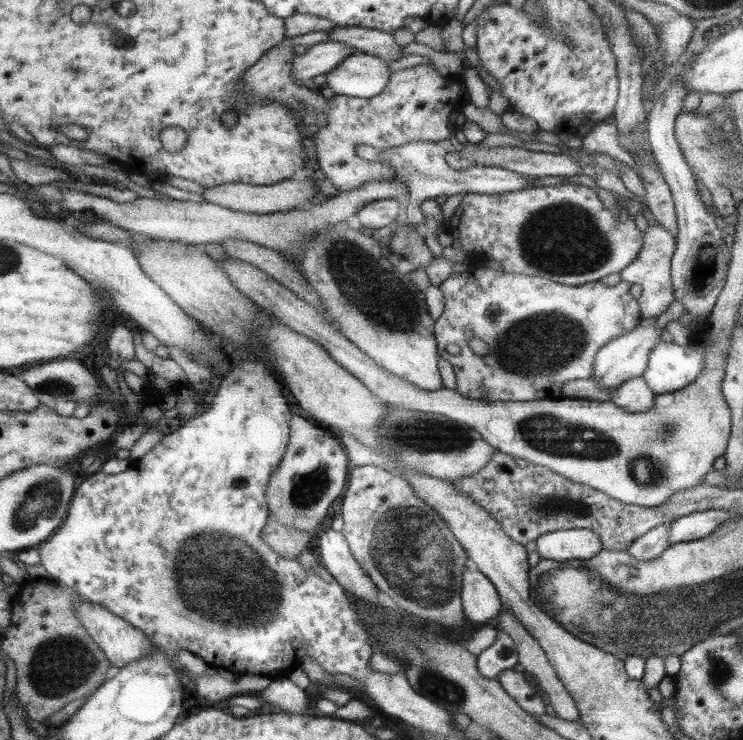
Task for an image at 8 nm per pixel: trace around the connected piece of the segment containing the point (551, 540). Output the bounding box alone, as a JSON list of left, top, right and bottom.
[536,528,602,560]

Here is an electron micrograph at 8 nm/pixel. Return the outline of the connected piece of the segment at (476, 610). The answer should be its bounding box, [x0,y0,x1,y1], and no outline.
[461,565,503,623]

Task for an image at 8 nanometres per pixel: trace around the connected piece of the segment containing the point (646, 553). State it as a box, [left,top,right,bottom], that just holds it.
[627,522,672,560]

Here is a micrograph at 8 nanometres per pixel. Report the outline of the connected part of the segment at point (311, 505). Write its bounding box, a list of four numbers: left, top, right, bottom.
[264,414,350,534]

